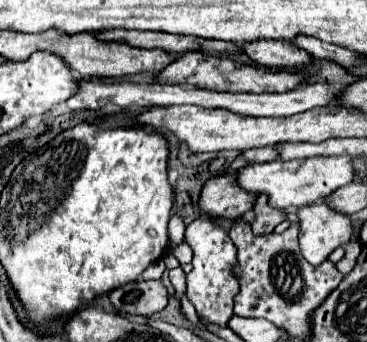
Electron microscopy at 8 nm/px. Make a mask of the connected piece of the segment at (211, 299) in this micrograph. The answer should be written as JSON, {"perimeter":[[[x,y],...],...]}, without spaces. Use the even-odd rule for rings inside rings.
{"perimeter":[[[199,216],[187,226],[185,242],[193,250],[193,270],[187,274],[187,296],[199,316],[207,318],[213,324],[225,326],[233,316],[233,298],[241,288],[231,272],[231,268],[237,264],[235,244],[231,242],[229,234],[209,216]]]}

